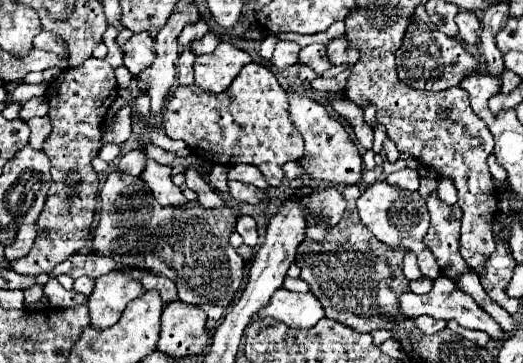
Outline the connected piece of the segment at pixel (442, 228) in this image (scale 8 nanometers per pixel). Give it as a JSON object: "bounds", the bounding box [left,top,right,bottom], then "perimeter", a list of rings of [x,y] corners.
{"bounds":[425,193,475,281],"perimeter":[[[431,193],[427,197],[427,207],[431,215],[431,227],[429,233],[425,235],[425,243],[427,249],[435,255],[441,271],[453,281],[459,279],[457,275],[475,271],[459,255],[459,227],[461,227],[459,205],[447,205],[439,201],[437,193]]]}

